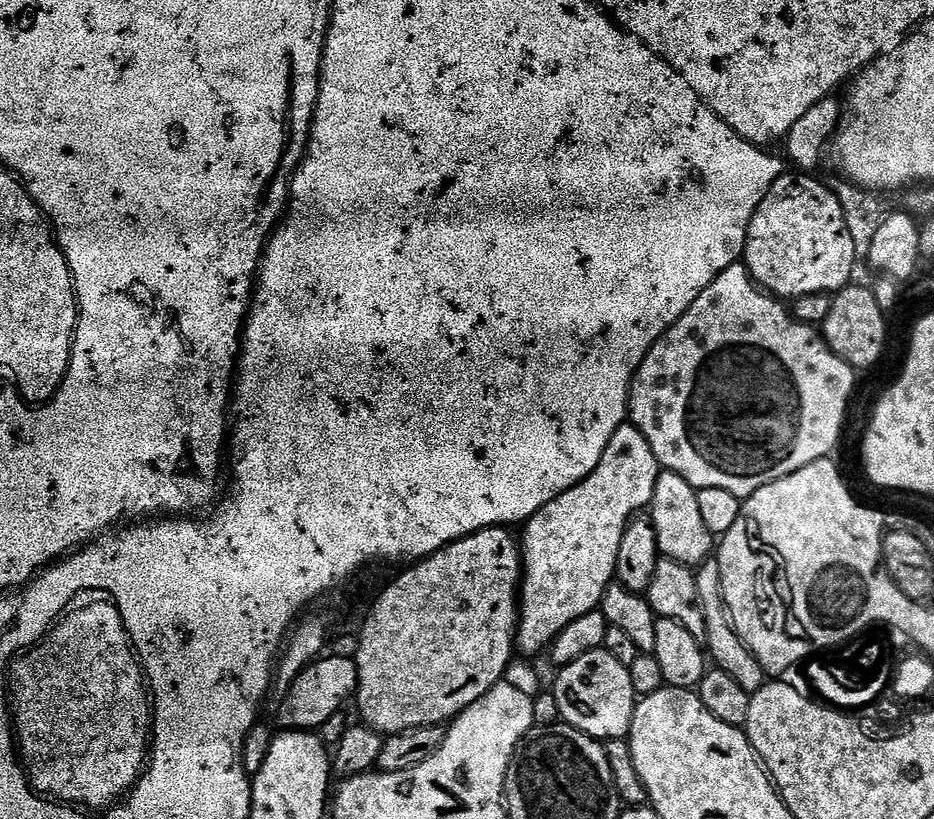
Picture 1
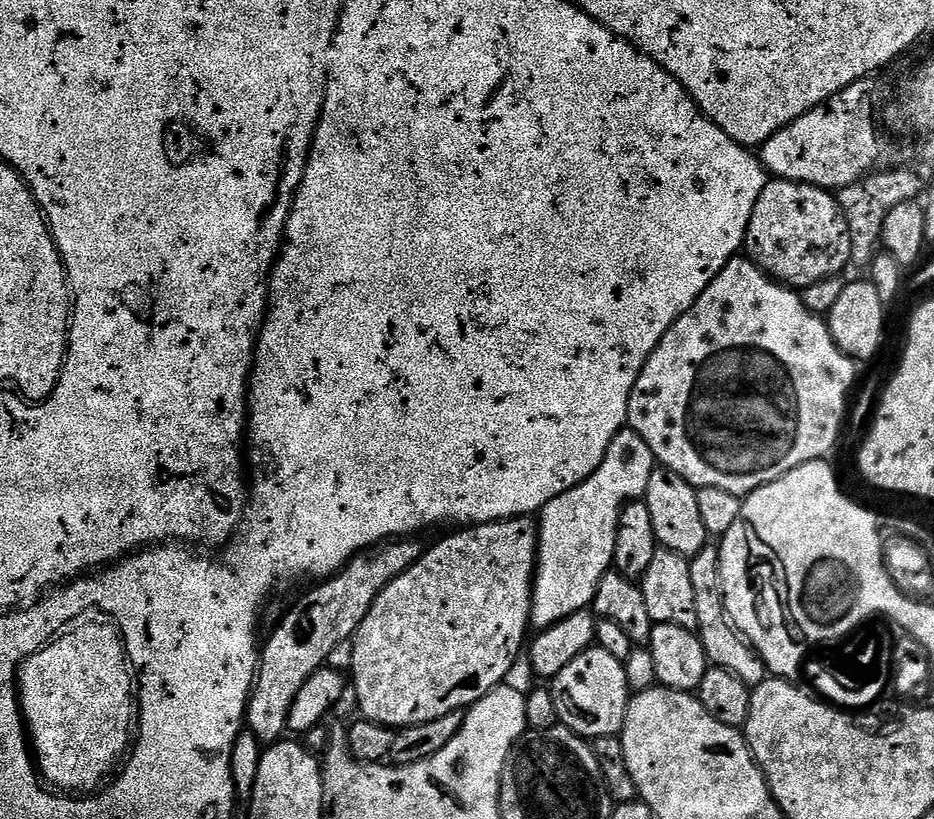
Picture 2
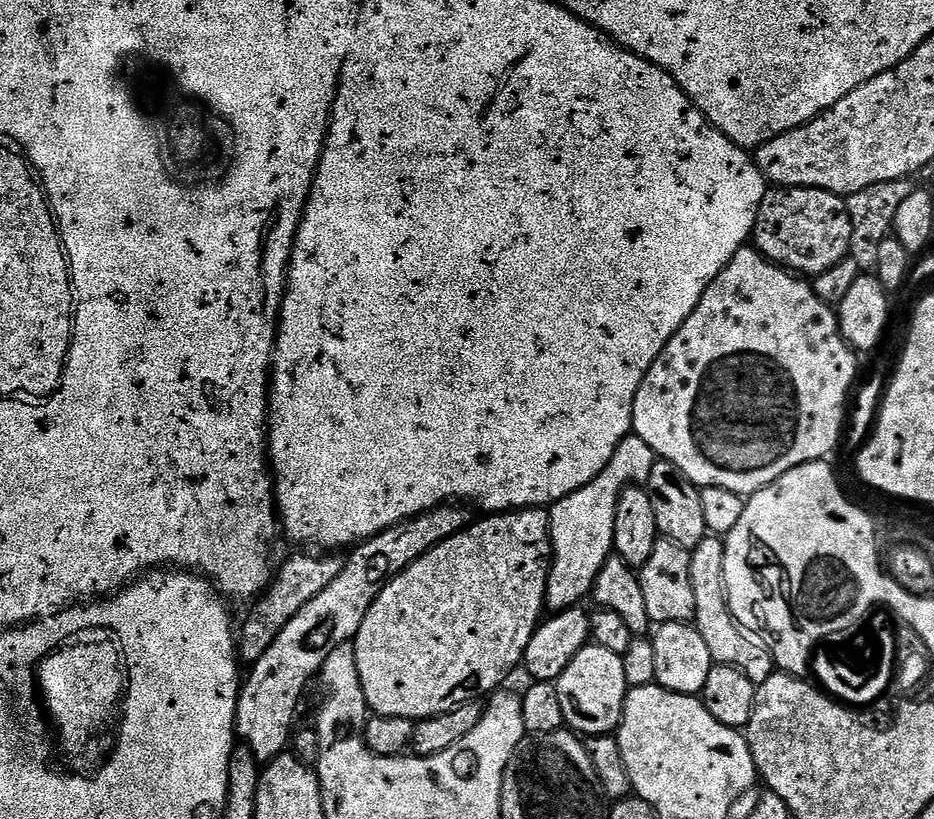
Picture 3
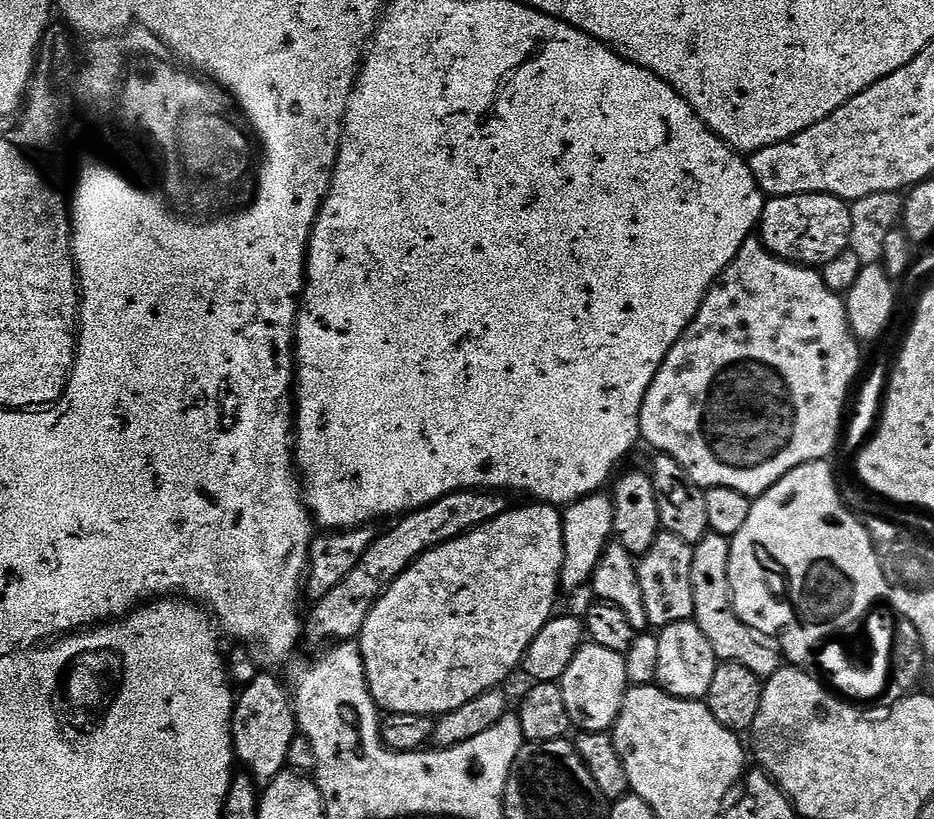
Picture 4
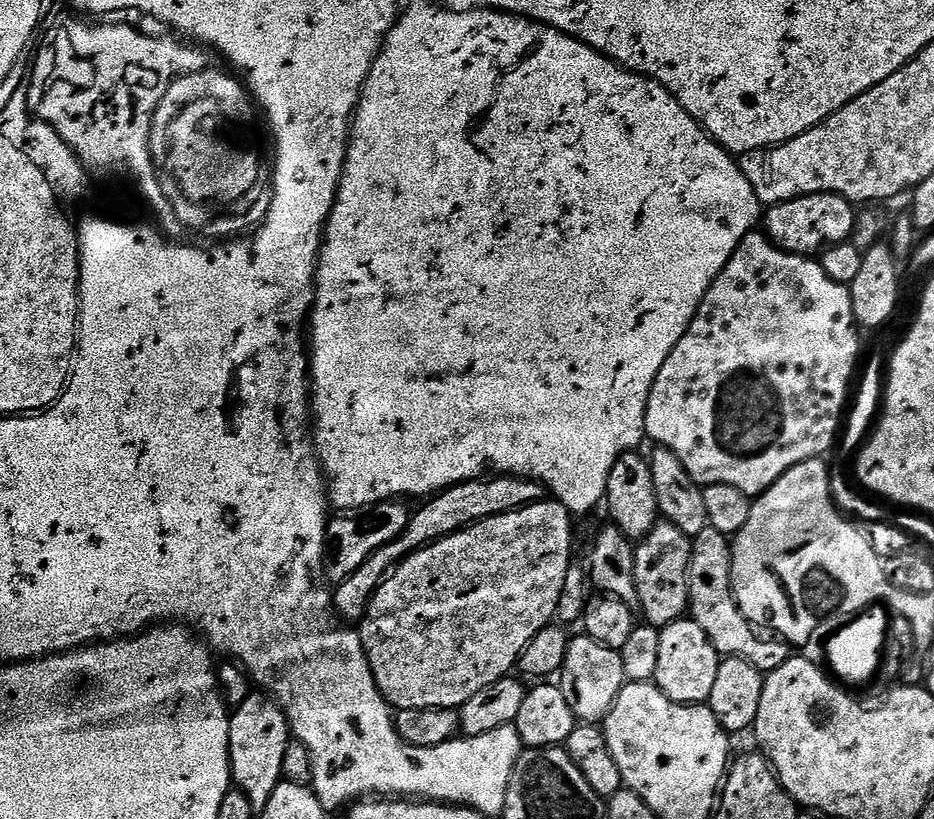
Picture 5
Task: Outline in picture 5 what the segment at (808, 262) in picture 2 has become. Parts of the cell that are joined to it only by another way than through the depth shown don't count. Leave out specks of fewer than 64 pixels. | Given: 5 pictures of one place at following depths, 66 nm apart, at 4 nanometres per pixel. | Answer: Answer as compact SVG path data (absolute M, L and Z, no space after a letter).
M815 192L771 205L763 213L762 228L768 239L783 252L812 258L835 244L851 241L857 213L853 201L844 196L836 196L832 192Z

